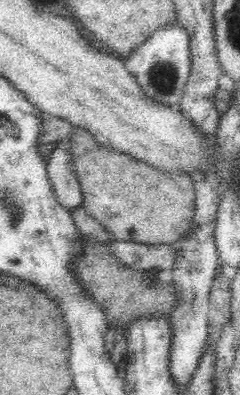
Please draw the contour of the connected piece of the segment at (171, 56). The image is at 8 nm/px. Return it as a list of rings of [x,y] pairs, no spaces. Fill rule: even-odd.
[[[173,20],[155,30],[151,38],[147,38],[141,46],[131,50],[131,54],[124,59],[124,65],[129,74],[136,78],[145,96],[177,107],[191,70],[189,35],[184,26],[179,26],[179,23]]]

